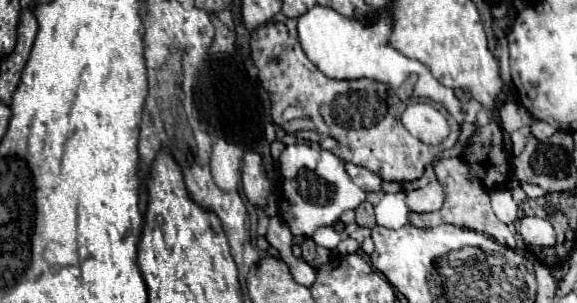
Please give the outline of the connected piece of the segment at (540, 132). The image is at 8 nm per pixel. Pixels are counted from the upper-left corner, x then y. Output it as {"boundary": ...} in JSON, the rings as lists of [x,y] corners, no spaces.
{"boundary":[[[533,121],[531,131],[533,131],[533,135],[535,135],[537,139],[547,139],[547,137],[551,137],[557,129],[555,129],[555,127],[551,127],[551,125],[549,125],[549,123],[545,123],[545,121]]]}

